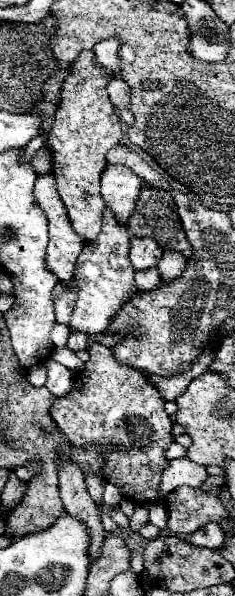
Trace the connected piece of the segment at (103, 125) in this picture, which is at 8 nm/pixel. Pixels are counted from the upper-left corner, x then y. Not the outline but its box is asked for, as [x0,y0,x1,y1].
[49,51,121,241]

